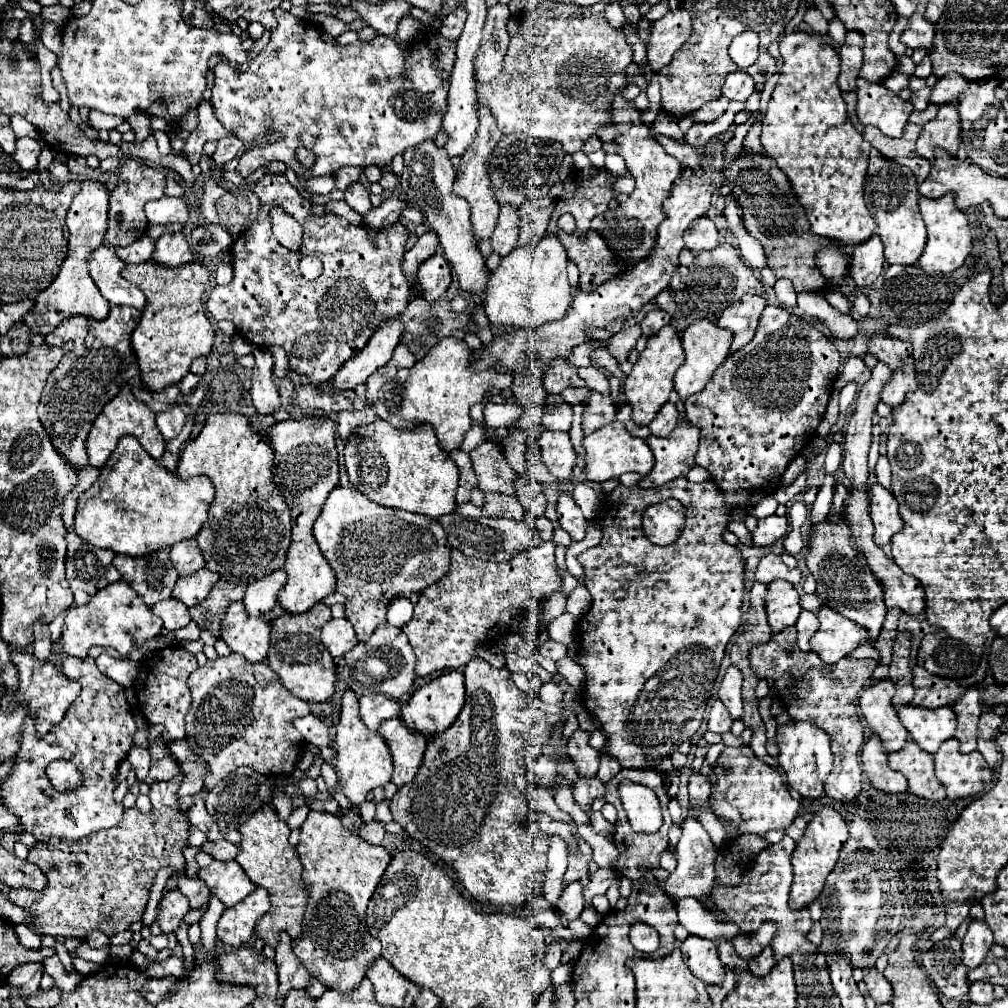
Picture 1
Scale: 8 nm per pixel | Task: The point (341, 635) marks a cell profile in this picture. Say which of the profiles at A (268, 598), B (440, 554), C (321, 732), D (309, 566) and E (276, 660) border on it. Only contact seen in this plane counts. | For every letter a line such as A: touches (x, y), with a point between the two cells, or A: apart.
A: apart
B: touches (353, 628)
C: apart
D: apart
E: touches (322, 642)

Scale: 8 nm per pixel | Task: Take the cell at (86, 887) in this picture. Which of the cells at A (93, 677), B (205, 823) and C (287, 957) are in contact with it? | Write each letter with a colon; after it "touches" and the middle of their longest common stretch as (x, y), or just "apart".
A: touches (86, 834)
B: touches (188, 818)
C: apart

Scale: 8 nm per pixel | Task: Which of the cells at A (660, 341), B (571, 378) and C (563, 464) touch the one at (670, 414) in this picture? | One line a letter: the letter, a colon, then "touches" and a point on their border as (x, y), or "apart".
A: touches (657, 411)
B: apart
C: apart

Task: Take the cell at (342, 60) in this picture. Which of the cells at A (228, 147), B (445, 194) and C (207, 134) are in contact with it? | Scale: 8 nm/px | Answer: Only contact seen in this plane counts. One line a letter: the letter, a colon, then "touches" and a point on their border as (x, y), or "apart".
A: touches (241, 142)
B: touches (417, 144)
C: touches (219, 119)

